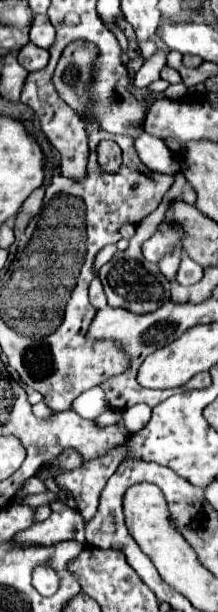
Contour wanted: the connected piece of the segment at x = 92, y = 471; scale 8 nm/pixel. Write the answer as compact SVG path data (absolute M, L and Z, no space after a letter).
M124 445L112 449L106 453L106 457L100 457L96 461L88 461L80 465L78 469L70 471L58 471L54 475L54 483L72 493L80 515L84 521L90 521L98 509L98 489L102 489L108 481L108 477L116 471L116 467L126 459L128 451Z

